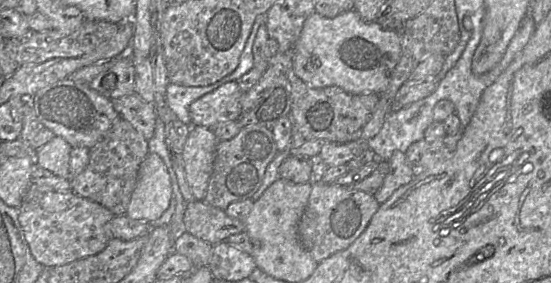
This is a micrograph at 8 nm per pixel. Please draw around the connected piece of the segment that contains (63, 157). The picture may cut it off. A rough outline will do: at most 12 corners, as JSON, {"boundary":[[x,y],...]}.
{"boundary":[[59,136],[35,152],[35,164],[70,179],[71,146]]}

